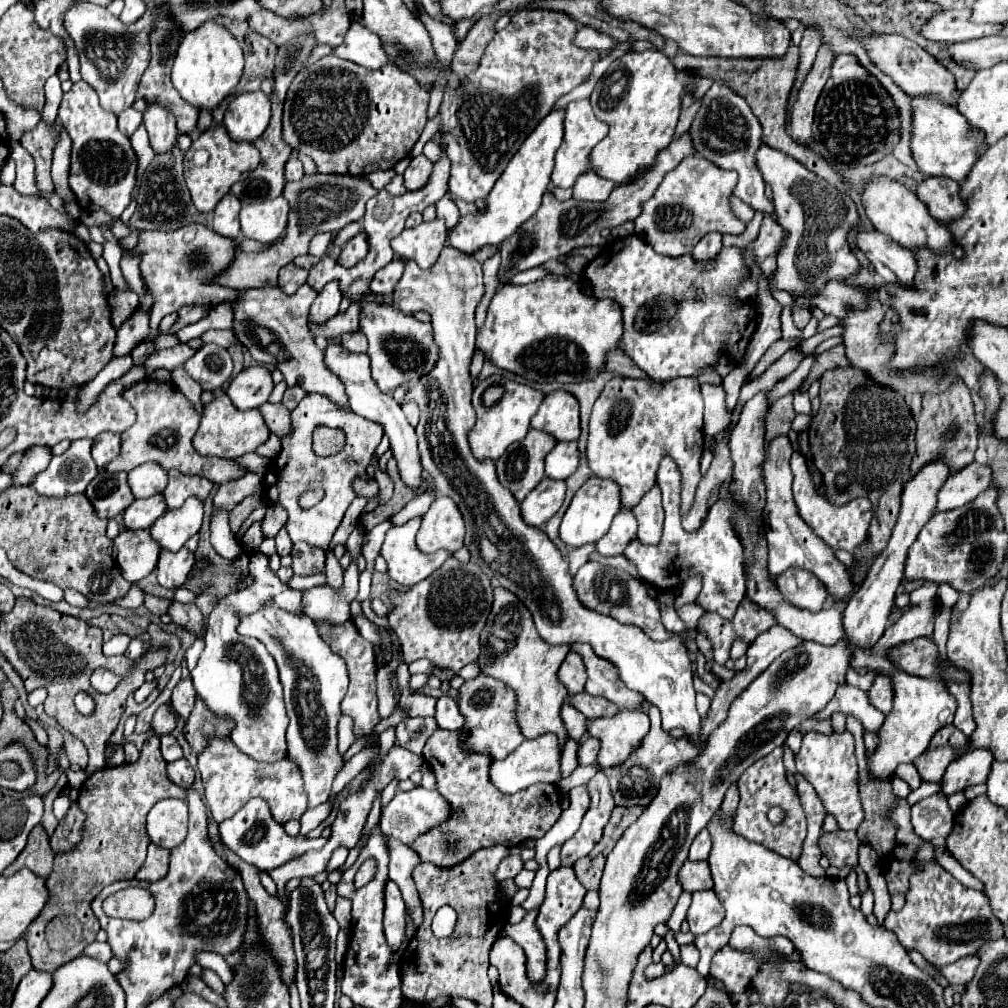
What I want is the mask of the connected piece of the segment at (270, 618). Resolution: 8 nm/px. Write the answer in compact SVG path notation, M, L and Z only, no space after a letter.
M262 606L254 614L238 614L238 634L258 638L278 664L284 686L284 702L290 718L288 756L300 766L310 806L328 800L330 786L342 768L342 756L336 748L336 724L342 716L340 702L348 688L344 660L322 642L318 628L304 614L290 614L278 606Z

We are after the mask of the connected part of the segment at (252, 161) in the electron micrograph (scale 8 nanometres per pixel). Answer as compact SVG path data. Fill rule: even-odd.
M212 126L202 132L184 154L184 178L192 196L194 206L200 212L212 212L224 194L230 192L232 184L248 170L254 170L260 162L258 150L250 142L234 142L224 126Z

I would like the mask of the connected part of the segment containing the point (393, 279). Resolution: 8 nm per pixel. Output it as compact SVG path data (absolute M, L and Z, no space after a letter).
M398 258L392 260L386 268L378 270L378 274L372 278L372 282L370 282L370 290L372 290L374 294L380 294L380 296L388 296L388 294L392 294L396 282L398 282L400 276L402 276L402 270L404 270L404 262L398 260Z

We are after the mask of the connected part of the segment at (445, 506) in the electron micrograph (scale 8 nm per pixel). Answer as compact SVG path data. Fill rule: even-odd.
M436 498L430 510L422 516L422 526L416 536L416 546L424 554L436 550L456 552L464 546L464 520L450 498Z

